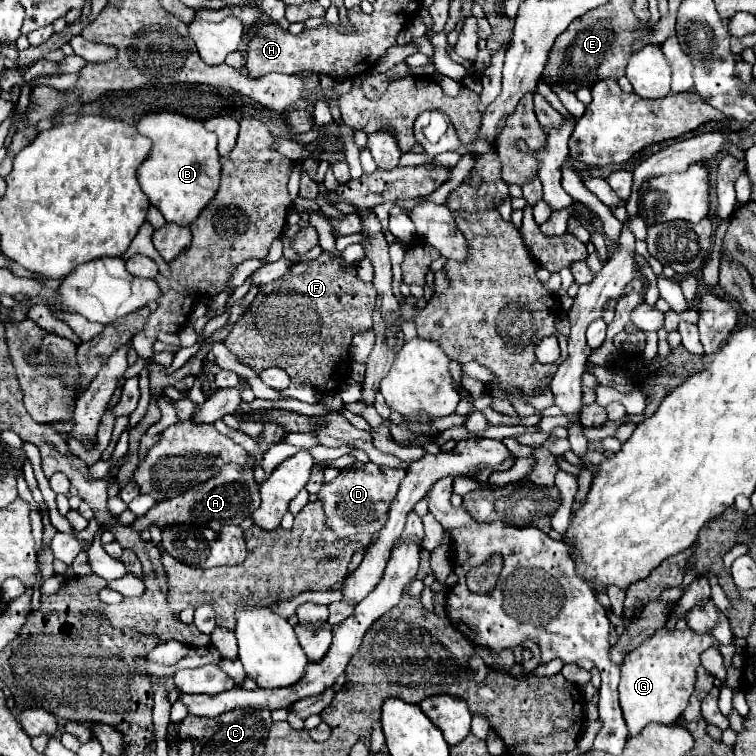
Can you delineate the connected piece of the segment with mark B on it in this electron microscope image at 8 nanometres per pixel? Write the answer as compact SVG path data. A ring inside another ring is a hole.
M178 113L146 115L138 121L138 131L152 139L152 151L138 169L142 191L168 223L190 225L218 193L220 155L216 151L216 135L206 131L200 121Z

